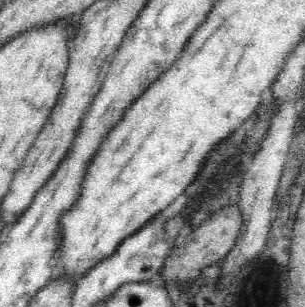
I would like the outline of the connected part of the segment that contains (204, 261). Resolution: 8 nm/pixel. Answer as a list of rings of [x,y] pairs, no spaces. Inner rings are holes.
[[[237,204],[227,205],[215,211],[208,219],[192,230],[186,237],[182,237],[180,243],[170,251],[164,261],[162,276],[173,282],[185,282],[195,278],[203,268],[211,266],[213,262],[222,260],[227,253],[235,246],[239,233],[242,231],[243,217]]]

